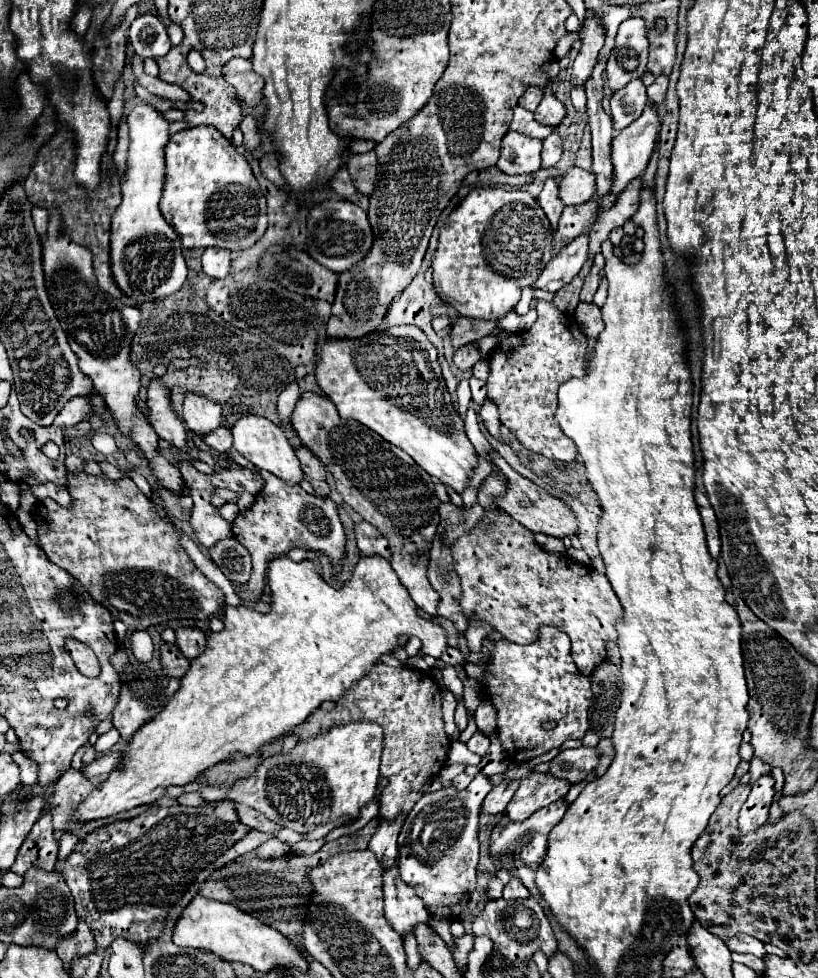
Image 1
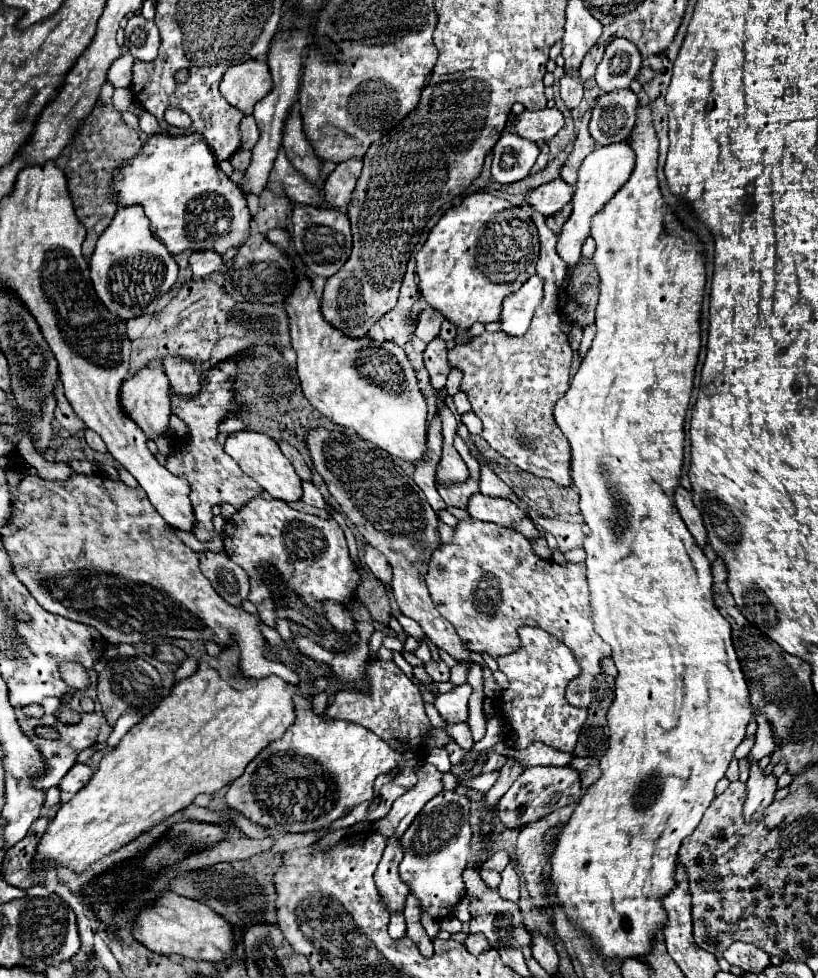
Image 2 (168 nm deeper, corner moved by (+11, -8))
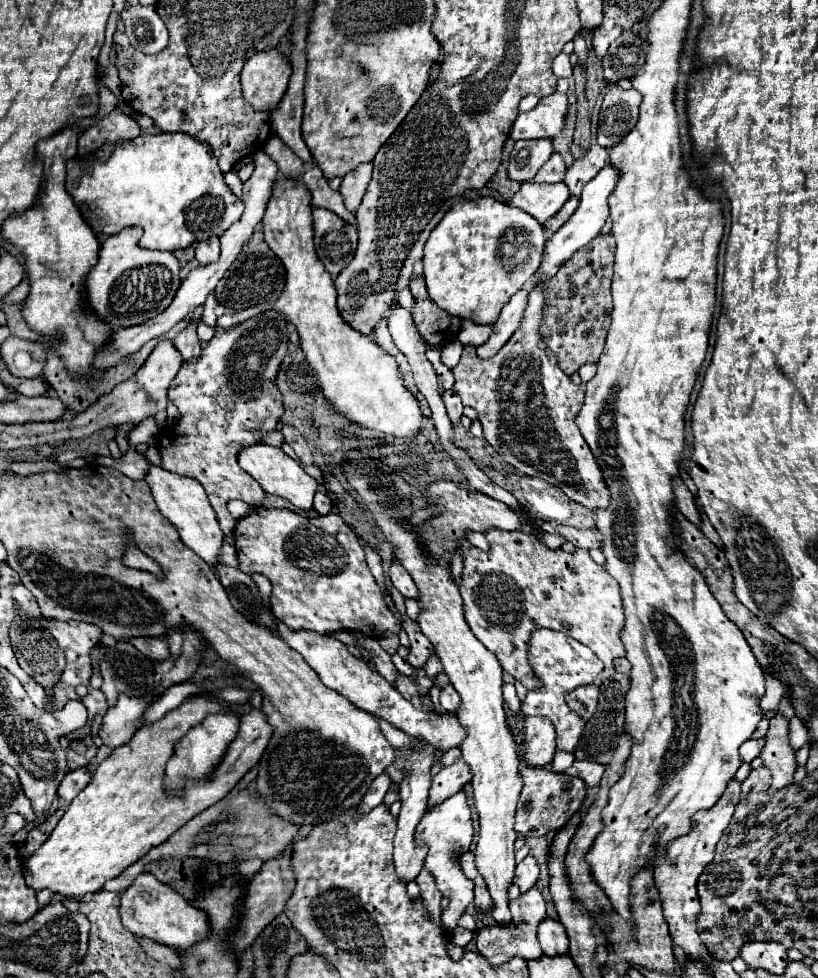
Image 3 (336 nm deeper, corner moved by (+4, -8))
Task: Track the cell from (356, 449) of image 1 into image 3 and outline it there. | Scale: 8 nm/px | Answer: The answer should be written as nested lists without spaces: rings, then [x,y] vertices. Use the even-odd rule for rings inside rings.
[[[351,450],[349,460],[343,464],[343,474],[347,482],[357,488],[357,494],[363,498],[367,510],[373,514],[377,526],[385,534],[385,538],[393,544],[399,564],[411,574],[417,588],[421,590],[421,630],[435,646],[435,654],[441,658],[445,666],[445,674],[455,684],[461,704],[459,704],[459,722],[467,726],[467,738],[463,740],[461,752],[463,760],[471,766],[473,774],[473,792],[475,792],[475,808],[479,812],[479,840],[475,848],[475,862],[479,874],[485,878],[489,886],[489,894],[493,898],[493,918],[499,926],[509,924],[509,886],[515,876],[515,808],[521,792],[521,776],[519,776],[519,754],[513,742],[513,736],[507,726],[503,696],[501,696],[501,664],[499,660],[475,638],[465,616],[463,616],[463,600],[457,584],[451,580],[451,570],[447,566],[437,566],[433,558],[423,554],[415,540],[415,530],[405,526],[405,520],[411,516],[411,486],[397,474],[385,468],[383,460],[365,460],[363,452]]]

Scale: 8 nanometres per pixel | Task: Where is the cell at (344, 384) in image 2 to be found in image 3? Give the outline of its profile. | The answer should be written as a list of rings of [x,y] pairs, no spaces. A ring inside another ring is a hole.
[[[279,178],[261,220],[265,242],[281,258],[287,280],[275,308],[287,316],[301,336],[301,348],[309,366],[319,376],[325,398],[339,414],[363,428],[379,430],[395,438],[413,438],[421,428],[417,398],[405,388],[393,356],[385,354],[371,338],[353,330],[337,310],[337,290],[331,274],[319,262],[313,246],[311,192],[301,180]]]

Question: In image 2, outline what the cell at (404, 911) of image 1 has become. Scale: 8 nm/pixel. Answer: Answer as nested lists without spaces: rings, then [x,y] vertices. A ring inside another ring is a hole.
[[[392,838],[388,840],[384,856],[374,874],[374,882],[380,890],[380,900],[384,902],[388,914],[400,914],[404,910],[404,902],[410,892],[408,886],[404,886],[404,882],[400,882],[400,876],[398,876],[400,860],[402,860],[402,848],[398,840]]]

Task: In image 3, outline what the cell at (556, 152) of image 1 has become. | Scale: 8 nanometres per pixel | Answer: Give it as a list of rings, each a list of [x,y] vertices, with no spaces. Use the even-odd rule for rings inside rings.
[[[555,152],[555,154],[549,158],[549,162],[537,172],[537,176],[535,176],[533,180],[535,180],[535,182],[563,182],[565,170],[567,170],[567,166],[565,166],[563,158]]]

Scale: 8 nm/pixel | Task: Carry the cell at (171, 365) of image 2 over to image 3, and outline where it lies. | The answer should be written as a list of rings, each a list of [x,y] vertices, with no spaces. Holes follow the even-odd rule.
[[[189,324],[185,330],[181,330],[177,336],[175,336],[175,348],[181,352],[183,360],[185,362],[193,362],[199,358],[201,354],[201,342],[197,338],[197,326],[195,324]]]

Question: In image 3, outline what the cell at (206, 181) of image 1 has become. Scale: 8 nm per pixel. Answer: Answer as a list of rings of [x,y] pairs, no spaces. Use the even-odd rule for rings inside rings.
[[[143,134],[135,140],[103,147],[104,150],[97,151],[97,160],[94,155],[90,155],[89,162],[75,157],[67,161],[69,164],[66,163],[67,192],[77,202],[77,208],[81,210],[83,218],[97,234],[97,238],[119,234],[119,230],[127,226],[139,226],[143,228],[139,246],[149,250],[173,252],[207,240],[211,236],[221,236],[243,214],[243,202],[227,188],[223,174],[217,166],[217,158],[213,156],[211,146],[207,146],[205,142],[197,142],[191,136],[187,138],[187,134]]]

